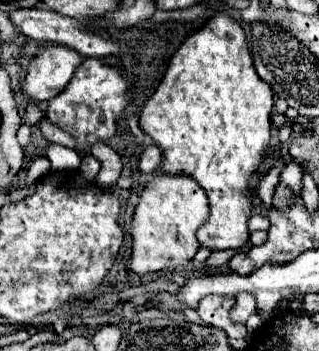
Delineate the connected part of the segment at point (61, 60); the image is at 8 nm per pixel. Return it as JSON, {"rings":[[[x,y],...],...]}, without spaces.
{"rings":[[[45,47],[37,57],[33,57],[27,69],[25,93],[33,101],[53,99],[61,89],[65,89],[75,69],[83,61],[85,57],[81,57],[77,51],[71,51],[69,47]]]}

